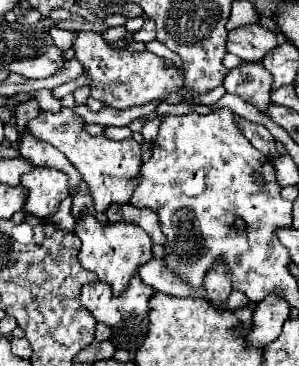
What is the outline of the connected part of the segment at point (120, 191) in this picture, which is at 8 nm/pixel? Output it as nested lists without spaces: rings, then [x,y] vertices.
[[[61,108],[59,112],[39,112],[37,118],[27,122],[27,132],[37,140],[55,146],[69,158],[69,162],[79,170],[79,174],[87,182],[97,212],[105,212],[109,204],[129,202],[135,190],[135,176],[139,174],[143,164],[141,146],[133,138],[115,142],[105,136],[91,136],[83,132],[83,126],[85,120],[75,114],[73,108]]]

